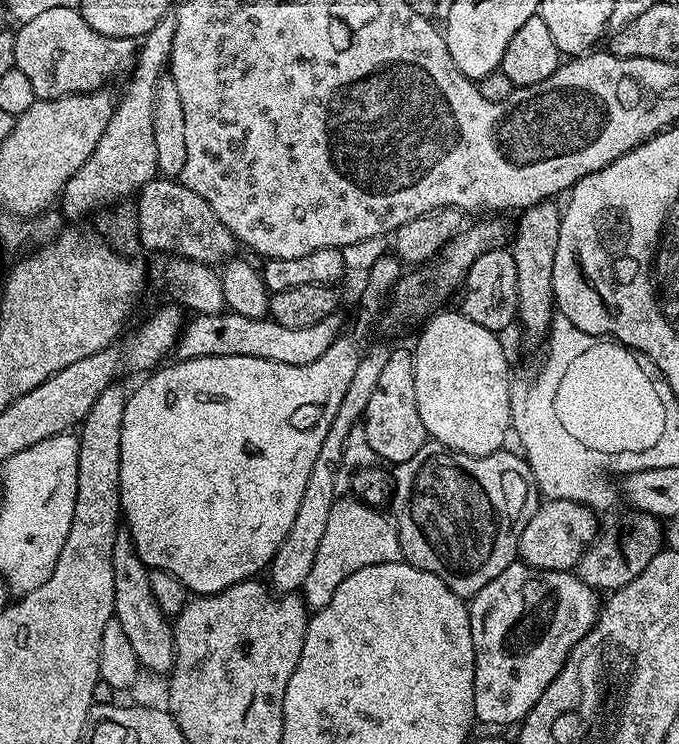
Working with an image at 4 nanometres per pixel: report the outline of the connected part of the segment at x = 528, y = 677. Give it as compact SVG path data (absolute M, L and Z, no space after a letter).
M513 562L498 578L486 582L468 604L470 634L474 638L476 673L474 674L474 714L484 724L519 725L526 714L542 698L546 686L562 670L570 650L596 625L600 616L602 600L597 589L582 582L575 571L539 572L523 562Z

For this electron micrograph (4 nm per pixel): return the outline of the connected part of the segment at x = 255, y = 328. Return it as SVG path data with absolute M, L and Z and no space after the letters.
M222 311L218 314L193 315L185 323L180 334L180 342L174 352L180 360L210 358L211 356L245 356L246 358L266 358L270 362L286 362L290 366L306 366L318 358L341 335L339 315L333 314L306 326L302 330L290 330L271 318L258 320L242 318L237 312Z

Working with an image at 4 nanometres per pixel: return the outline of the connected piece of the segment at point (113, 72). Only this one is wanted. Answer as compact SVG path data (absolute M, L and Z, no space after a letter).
M54 6L54 10L42 10L37 16L29 15L20 29L15 29L14 62L27 80L34 85L34 94L38 100L57 100L59 96L78 96L86 92L99 92L111 80L120 75L131 73L138 51L137 41L133 38L114 38L98 34L76 8Z

